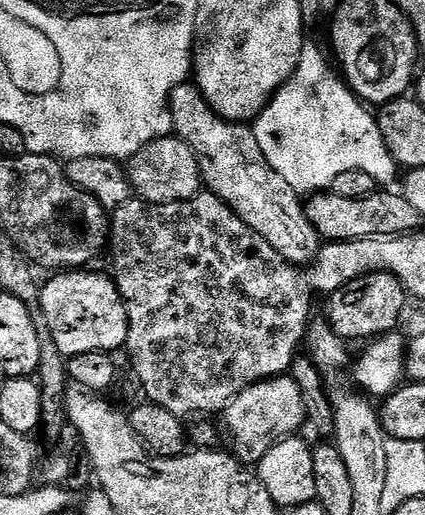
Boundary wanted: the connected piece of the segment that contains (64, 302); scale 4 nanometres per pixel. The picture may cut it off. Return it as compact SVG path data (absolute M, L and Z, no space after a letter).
M57 271L49 282L39 289L39 315L47 319L47 327L51 331L51 339L55 339L55 347L59 347L61 356L68 359L75 355L84 355L86 351L103 351L113 353L124 346L129 330L129 312L125 300L119 295L117 282L108 272L85 273L89 271Z

